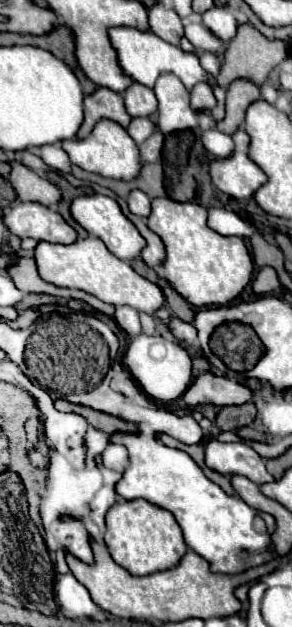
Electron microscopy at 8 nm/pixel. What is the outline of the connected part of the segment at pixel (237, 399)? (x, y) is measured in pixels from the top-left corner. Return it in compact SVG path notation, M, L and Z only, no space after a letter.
M203 371L195 377L195 381L185 391L187 405L243 405L253 401L253 391L241 381L233 381L223 375L215 375L211 371Z

